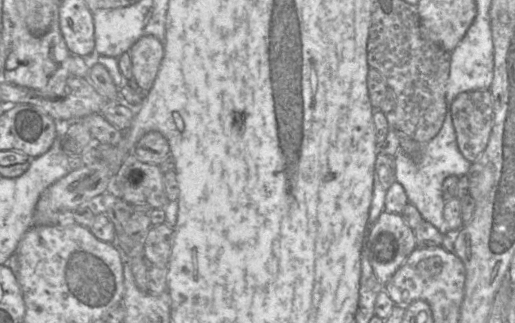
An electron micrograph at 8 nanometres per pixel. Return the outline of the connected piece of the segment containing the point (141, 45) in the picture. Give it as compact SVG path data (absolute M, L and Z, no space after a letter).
M143 35L129 50L132 61L132 81L135 87L142 92L147 92L153 85L164 55L163 41L153 35Z

